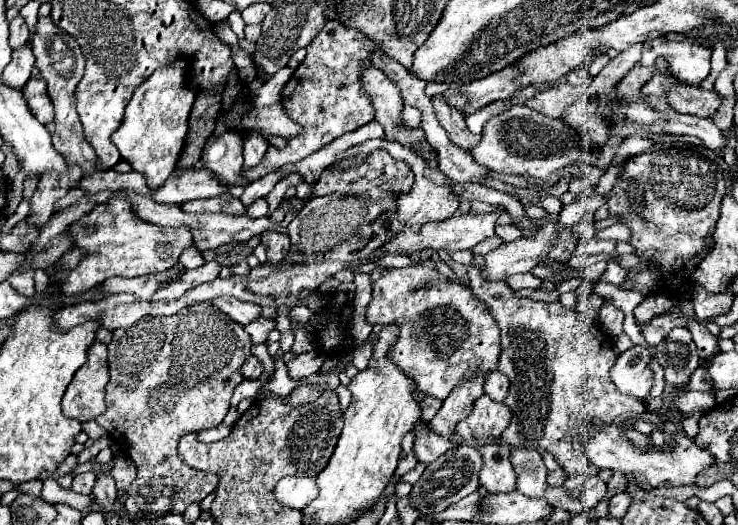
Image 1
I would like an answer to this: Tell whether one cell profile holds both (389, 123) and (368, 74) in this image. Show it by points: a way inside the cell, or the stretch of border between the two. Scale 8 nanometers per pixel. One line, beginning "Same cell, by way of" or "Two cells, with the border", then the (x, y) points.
Same cell, by way of (386, 100)

